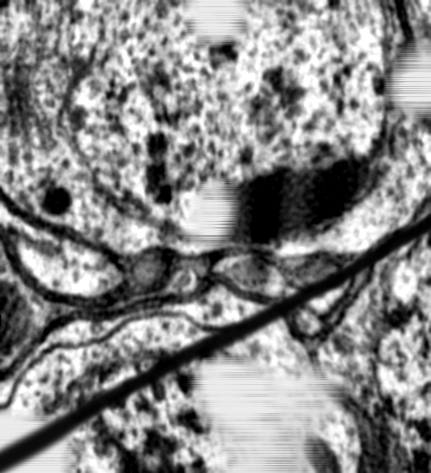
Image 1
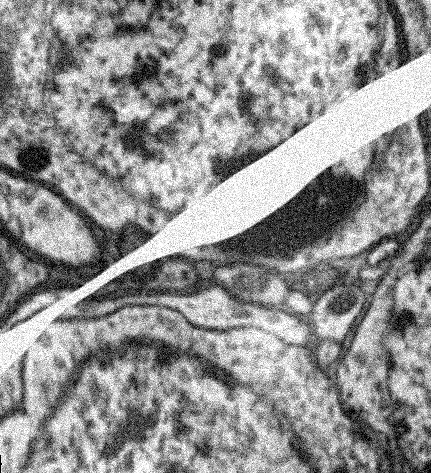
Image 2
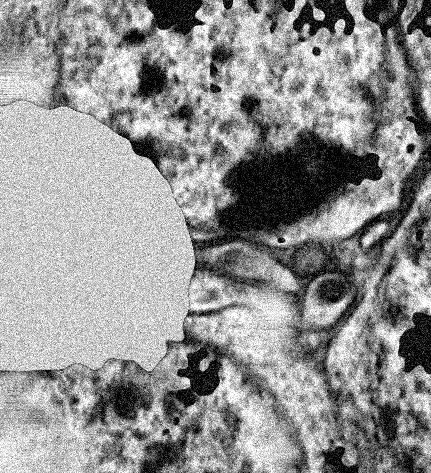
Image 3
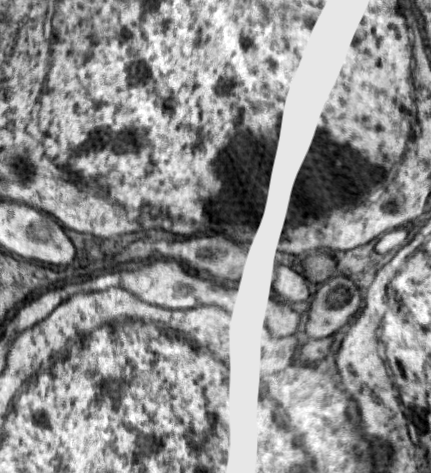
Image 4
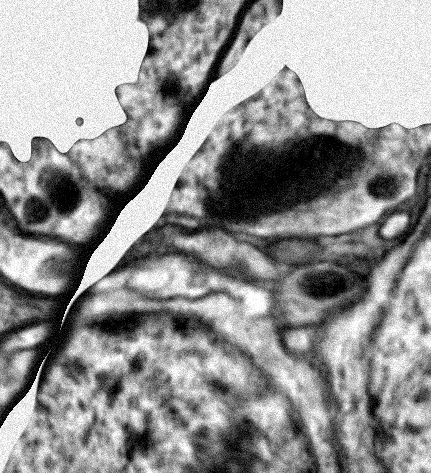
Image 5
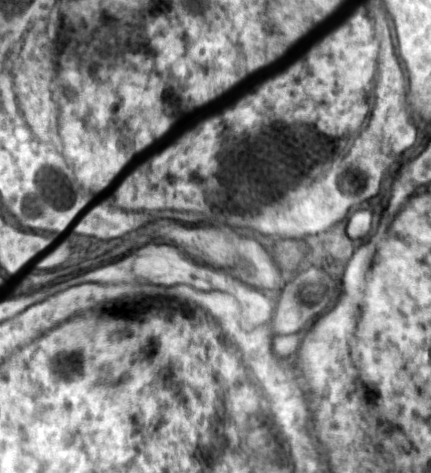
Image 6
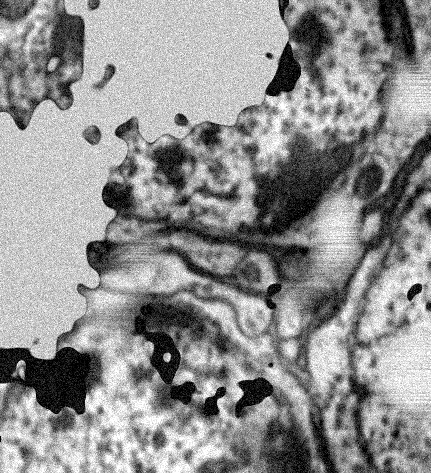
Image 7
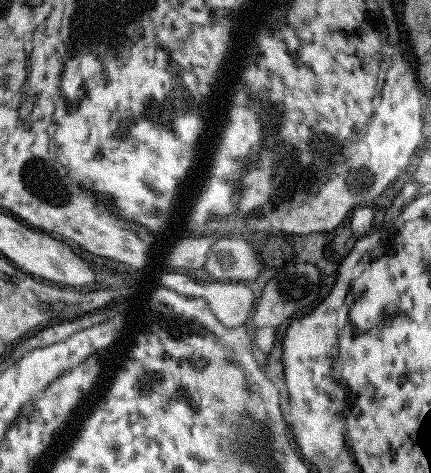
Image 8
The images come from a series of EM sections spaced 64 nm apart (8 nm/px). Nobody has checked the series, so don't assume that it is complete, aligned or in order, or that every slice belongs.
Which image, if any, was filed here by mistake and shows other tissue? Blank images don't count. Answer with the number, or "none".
none

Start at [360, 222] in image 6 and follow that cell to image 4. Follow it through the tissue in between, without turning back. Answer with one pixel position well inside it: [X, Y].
[393, 240]

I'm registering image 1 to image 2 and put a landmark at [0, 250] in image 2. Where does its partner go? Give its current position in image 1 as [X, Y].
[17, 291]

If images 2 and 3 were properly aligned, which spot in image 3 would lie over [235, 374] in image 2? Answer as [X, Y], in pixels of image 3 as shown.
[226, 355]

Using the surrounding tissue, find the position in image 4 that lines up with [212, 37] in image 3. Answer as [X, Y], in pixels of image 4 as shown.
[191, 26]

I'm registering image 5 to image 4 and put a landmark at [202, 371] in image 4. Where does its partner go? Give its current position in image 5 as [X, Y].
[221, 367]

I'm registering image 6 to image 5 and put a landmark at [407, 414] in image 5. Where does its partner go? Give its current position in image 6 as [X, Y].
[412, 404]

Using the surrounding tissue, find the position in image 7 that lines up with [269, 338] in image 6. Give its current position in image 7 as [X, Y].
[276, 341]

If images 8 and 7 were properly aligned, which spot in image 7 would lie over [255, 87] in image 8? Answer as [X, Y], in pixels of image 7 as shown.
[289, 118]

